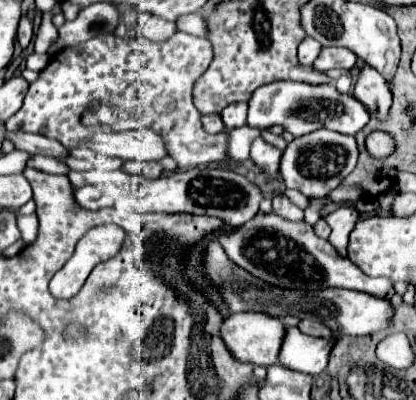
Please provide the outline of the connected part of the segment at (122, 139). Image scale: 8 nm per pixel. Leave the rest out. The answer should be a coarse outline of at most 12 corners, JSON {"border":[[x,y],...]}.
{"border":[[152,129],[96,133],[84,145],[98,155],[124,161],[166,157]]}

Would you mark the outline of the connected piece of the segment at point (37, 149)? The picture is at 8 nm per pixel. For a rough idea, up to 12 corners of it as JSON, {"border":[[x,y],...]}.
{"border":[[6,131],[4,139],[30,155],[62,159],[62,143],[34,133]]}

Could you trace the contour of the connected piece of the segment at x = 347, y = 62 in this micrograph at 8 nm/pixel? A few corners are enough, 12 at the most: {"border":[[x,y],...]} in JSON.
{"border":[[322,47],[314,67],[352,69],[356,55],[346,47]]}

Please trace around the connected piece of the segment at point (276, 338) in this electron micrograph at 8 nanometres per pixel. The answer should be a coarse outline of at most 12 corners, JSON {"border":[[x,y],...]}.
{"border":[[242,311],[226,319],[236,359],[270,367],[286,335],[282,319]]}

